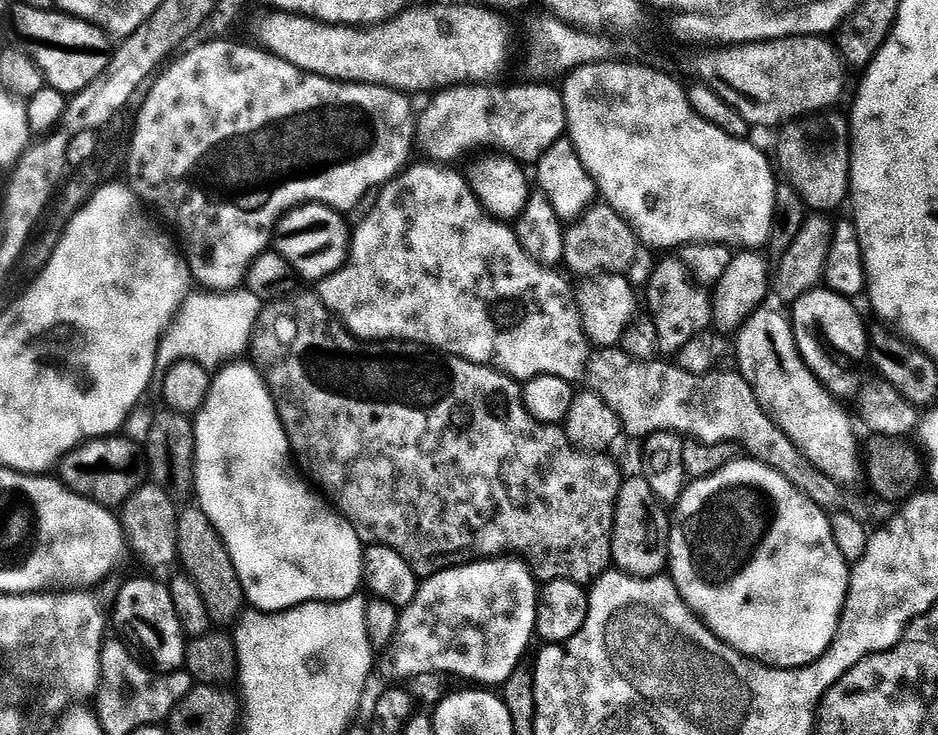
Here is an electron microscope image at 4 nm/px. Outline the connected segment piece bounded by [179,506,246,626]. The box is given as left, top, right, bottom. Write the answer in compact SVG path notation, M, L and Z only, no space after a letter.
M198 506L183 509L180 515L179 522L179 538L180 538L180 552L183 567L186 566L187 575L194 580L198 586L200 593L206 598L208 612L211 613L213 621L217 625L229 624L235 625L239 621L242 613L246 608L246 597L244 594L244 587L242 586L241 578L238 576L237 568L234 566L233 559L221 540L221 536L217 532L217 528L210 522L209 516L205 514Z

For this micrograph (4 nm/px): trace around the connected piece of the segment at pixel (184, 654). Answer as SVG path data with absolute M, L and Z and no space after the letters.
M148 578L148 579L152 579L152 580L132 580L129 582L128 585L125 586L124 589L121 590L120 592L120 620L122 623L124 623L124 628L126 631L128 631L129 638L132 639L133 642L136 643L137 646L140 647L142 651L144 651L145 658L148 659L149 662L152 663L154 667L161 668L162 670L161 673L164 673L164 674L179 673L181 669L185 667L186 661L188 659L188 646L189 646L190 640L189 640L189 637L185 633L182 622L180 621L180 618L178 616L178 610L174 606L174 598L172 597L169 585L167 583L161 582L159 579L156 579L156 578Z

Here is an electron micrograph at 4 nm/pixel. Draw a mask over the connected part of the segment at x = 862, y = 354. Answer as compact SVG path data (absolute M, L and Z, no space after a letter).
M817 290L796 302L790 312L792 333L806 366L837 398L855 397L861 391L862 381L856 373L856 364L868 360L868 328L854 305L847 296Z

